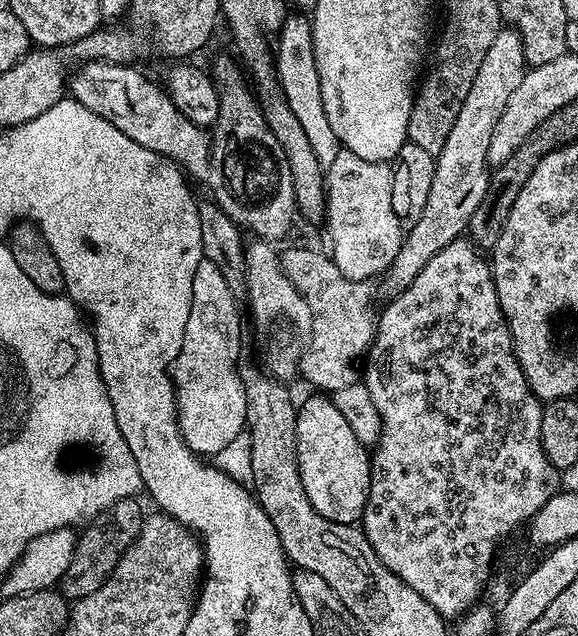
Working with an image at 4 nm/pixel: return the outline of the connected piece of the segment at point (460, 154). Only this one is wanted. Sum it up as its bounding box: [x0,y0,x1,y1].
[382,27,525,298]

